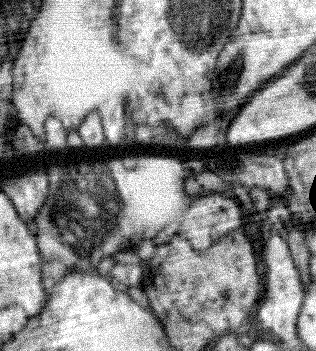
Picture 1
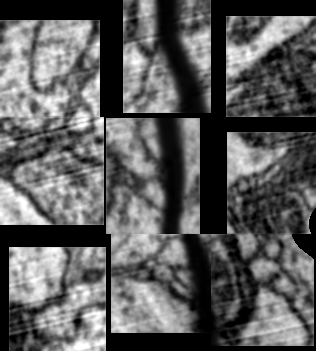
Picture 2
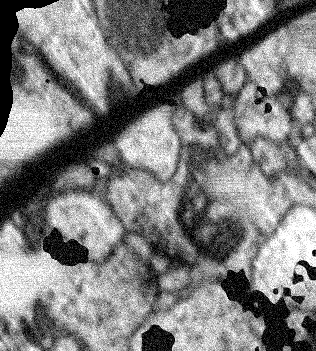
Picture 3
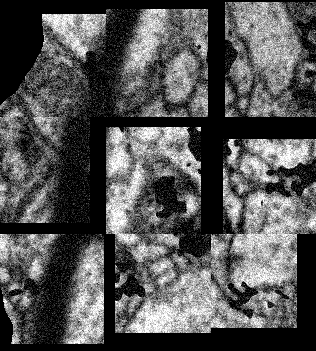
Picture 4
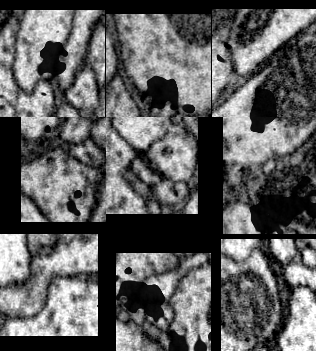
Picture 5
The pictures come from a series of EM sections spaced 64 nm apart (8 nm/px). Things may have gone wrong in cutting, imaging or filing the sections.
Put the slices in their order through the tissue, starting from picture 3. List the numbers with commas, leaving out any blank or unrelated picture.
3, 1, 4, 5, 2

